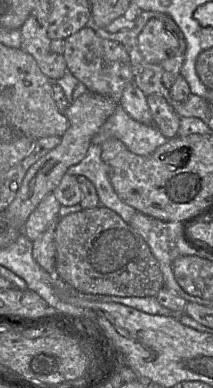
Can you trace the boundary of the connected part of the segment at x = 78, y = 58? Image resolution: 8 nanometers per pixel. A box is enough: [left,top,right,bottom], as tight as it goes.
[63,24,133,105]

